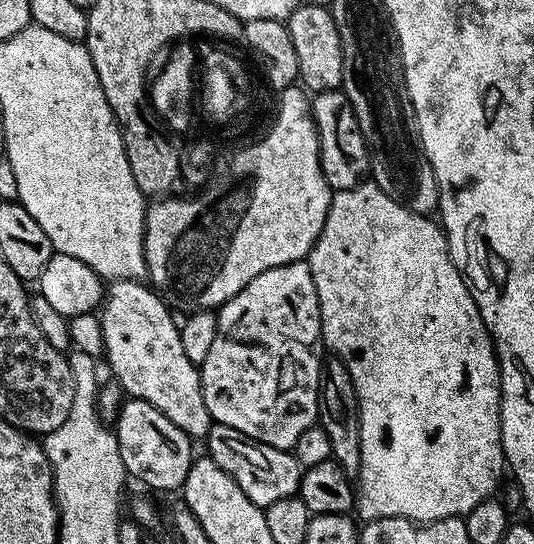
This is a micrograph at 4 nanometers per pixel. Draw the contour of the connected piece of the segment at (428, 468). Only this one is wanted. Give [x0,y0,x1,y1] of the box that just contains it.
[309,181,505,524]

